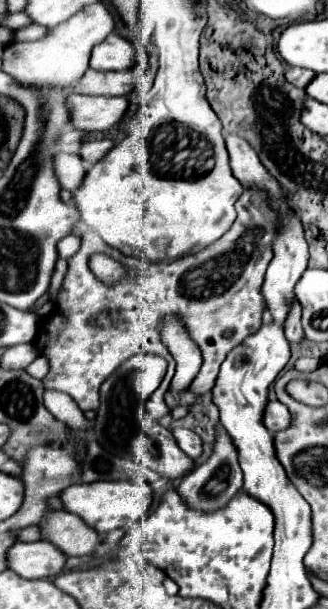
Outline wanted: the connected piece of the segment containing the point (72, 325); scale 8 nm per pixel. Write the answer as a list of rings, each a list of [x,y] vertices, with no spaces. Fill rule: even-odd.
[[[244,191],[236,201],[236,211],[238,217],[234,225],[216,243],[212,243],[212,247],[206,247],[196,255],[188,255],[172,263],[146,263],[136,257],[124,257],[120,251],[106,245],[94,231],[82,235],[80,251],[68,259],[68,273],[56,295],[56,309],[48,317],[48,327],[42,319],[38,337],[34,341],[36,351],[40,351],[38,355],[46,357],[50,363],[50,371],[42,379],[44,387],[50,387],[52,391],[66,391],[70,397],[76,397],[76,403],[82,411],[98,409],[100,383],[124,359],[136,353],[156,353],[168,361],[168,371],[164,377],[164,389],[154,391],[150,405],[146,405],[146,413],[162,419],[168,413],[164,393],[168,391],[170,379],[174,375],[174,359],[160,343],[158,321],[162,313],[174,311],[182,315],[192,339],[200,345],[204,357],[202,369],[192,381],[192,391],[196,395],[210,391],[228,351],[240,345],[248,335],[256,331],[256,327],[262,325],[262,313],[266,305],[260,295],[260,285],[272,259],[272,239],[278,227],[276,213],[268,207],[264,195],[252,195],[252,191]],[[92,253],[106,253],[114,259],[120,259],[124,265],[134,263],[130,267],[140,269],[140,273],[146,277],[144,287],[128,283],[108,287],[100,283],[88,269],[88,257]],[[106,309],[116,311],[116,325],[108,329],[92,327],[90,319]],[[226,329],[232,329],[230,337],[224,335]]]

